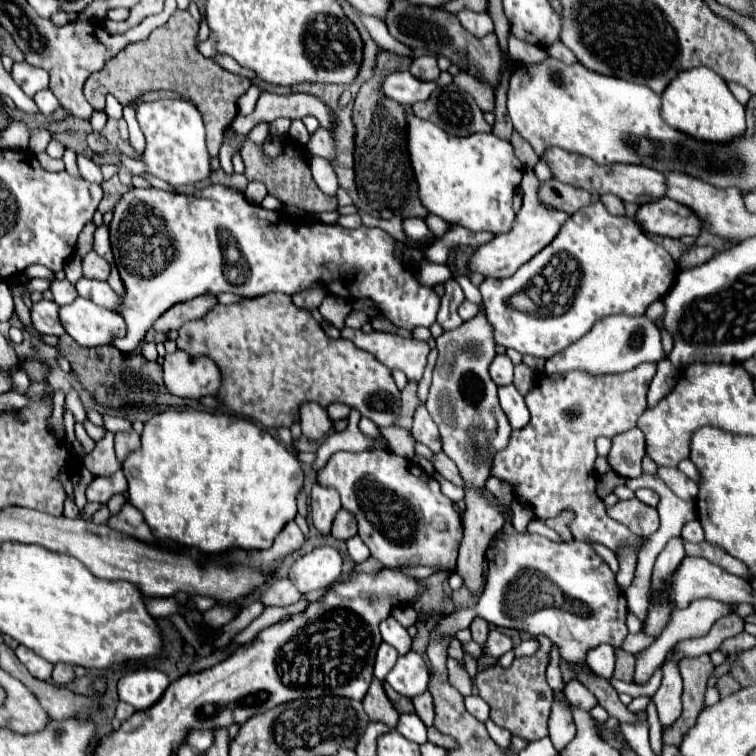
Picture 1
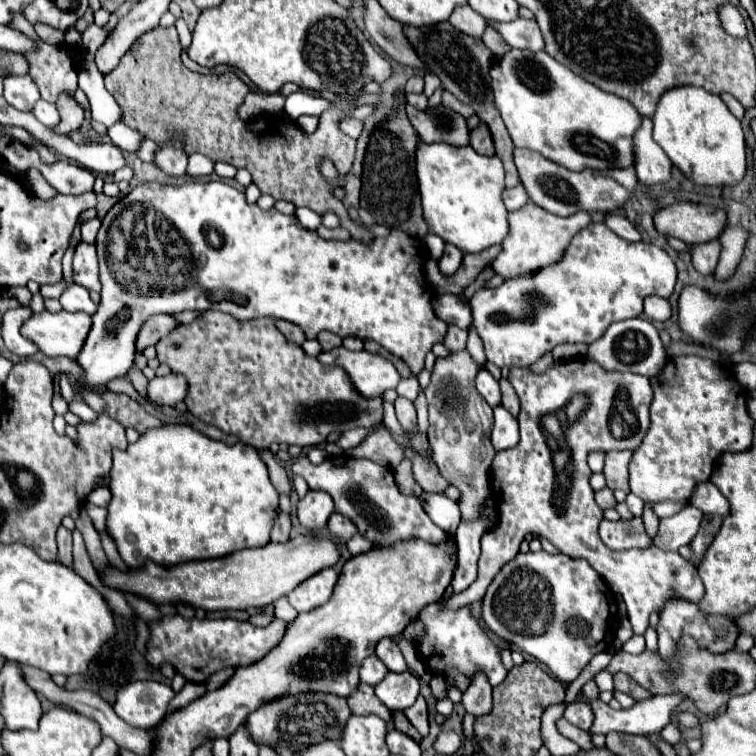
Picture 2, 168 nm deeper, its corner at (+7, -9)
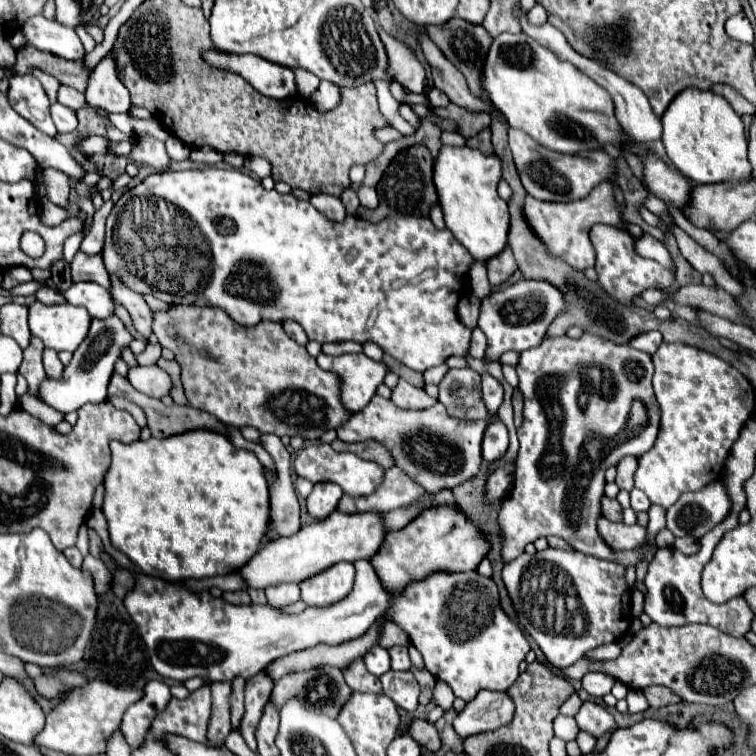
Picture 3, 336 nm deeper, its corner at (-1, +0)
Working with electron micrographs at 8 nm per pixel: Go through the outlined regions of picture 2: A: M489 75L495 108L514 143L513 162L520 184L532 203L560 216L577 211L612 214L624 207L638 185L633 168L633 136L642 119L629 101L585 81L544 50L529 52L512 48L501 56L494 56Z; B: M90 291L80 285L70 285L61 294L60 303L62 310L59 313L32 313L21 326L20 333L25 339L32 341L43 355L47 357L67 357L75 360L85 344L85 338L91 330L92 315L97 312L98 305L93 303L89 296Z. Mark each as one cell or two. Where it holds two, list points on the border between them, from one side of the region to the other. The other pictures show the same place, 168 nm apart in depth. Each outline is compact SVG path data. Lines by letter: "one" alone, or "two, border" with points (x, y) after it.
A: two, border (514, 147), (539, 152), (570, 170), (578, 171), (585, 167), (632, 168)
B: two, border (62, 310), (87, 312), (91, 316)

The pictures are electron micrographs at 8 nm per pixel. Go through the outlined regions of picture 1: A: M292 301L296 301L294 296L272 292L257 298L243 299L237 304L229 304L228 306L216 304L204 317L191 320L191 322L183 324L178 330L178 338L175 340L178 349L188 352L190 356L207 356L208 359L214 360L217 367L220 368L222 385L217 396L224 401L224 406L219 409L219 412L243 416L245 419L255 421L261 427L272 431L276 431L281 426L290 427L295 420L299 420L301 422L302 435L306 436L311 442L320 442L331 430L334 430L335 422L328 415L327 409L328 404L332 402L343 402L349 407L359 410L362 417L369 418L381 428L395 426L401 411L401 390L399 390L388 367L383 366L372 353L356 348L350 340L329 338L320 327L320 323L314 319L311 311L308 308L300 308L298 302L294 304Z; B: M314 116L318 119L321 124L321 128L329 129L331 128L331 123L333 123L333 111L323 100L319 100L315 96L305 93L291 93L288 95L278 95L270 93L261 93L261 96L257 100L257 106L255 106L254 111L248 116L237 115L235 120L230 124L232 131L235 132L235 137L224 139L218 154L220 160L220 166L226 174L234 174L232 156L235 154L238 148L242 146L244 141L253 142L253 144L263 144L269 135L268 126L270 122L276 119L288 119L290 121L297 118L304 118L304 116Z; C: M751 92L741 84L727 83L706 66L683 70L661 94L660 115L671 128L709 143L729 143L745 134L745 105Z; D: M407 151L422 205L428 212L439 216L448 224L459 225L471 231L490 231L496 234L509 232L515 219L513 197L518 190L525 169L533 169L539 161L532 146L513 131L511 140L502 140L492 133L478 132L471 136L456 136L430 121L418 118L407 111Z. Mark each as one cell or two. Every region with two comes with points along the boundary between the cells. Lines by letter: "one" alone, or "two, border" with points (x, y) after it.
A: two, border (326, 407), (315, 400), (306, 400), (298, 408), (298, 419)
B: two, border (267, 123), (258, 123), (244, 137), (245, 140)
C: two, border (727, 83), (729, 91), (744, 105)
D: two, border (510, 141), (513, 152), (525, 168)

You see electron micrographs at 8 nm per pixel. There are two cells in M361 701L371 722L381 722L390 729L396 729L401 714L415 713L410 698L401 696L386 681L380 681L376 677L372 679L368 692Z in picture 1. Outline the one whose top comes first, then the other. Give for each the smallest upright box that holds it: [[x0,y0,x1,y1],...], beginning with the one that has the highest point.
[[361,677,401,729],[383,681,415,714]]

